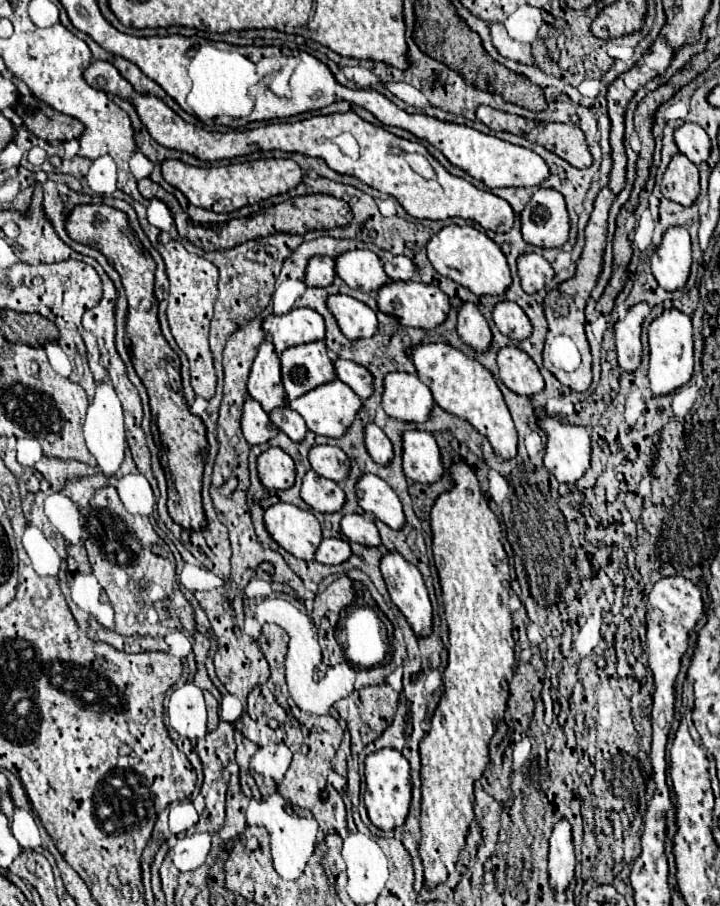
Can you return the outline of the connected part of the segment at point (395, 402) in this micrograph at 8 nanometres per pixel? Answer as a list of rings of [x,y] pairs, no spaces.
[[[389,373],[385,377],[385,393],[381,405],[393,419],[423,423],[431,417],[435,401],[429,387],[423,385],[417,375]]]

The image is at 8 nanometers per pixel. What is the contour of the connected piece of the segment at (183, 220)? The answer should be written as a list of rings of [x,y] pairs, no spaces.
[[[141,179],[139,181],[139,191],[145,199],[159,199],[163,201],[173,217],[175,217],[175,227],[179,231],[179,235],[187,241],[191,241],[193,245],[197,245],[203,251],[227,251],[235,245],[241,245],[245,241],[251,239],[259,239],[259,237],[267,237],[267,235],[275,235],[275,233],[291,233],[291,235],[305,235],[307,231],[313,229],[335,229],[335,227],[345,227],[353,215],[351,215],[351,207],[337,197],[331,195],[303,195],[303,197],[293,197],[289,201],[285,201],[283,205],[275,205],[273,209],[269,209],[267,213],[261,215],[251,215],[247,219],[233,219],[229,223],[223,225],[197,225],[189,219],[189,215],[181,209],[179,201],[167,193],[161,185],[153,183],[151,179]]]

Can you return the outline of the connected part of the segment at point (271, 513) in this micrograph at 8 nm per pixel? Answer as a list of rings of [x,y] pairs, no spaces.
[[[277,503],[265,511],[265,525],[271,537],[293,557],[311,561],[323,535],[317,517],[311,511],[291,503]]]

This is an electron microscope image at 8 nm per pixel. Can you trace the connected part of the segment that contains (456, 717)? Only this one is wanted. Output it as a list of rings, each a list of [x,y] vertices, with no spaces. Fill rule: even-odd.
[[[453,463],[451,475],[455,487],[437,497],[431,509],[431,529],[433,529],[433,557],[439,573],[439,583],[443,589],[443,609],[449,625],[449,663],[443,675],[445,693],[433,713],[431,729],[419,743],[421,751],[421,841],[419,855],[425,869],[425,887],[435,887],[443,883],[449,875],[451,863],[457,861],[469,825],[475,817],[475,797],[473,783],[479,779],[489,763],[489,741],[497,729],[497,723],[503,719],[505,703],[509,697],[509,681],[515,667],[515,641],[513,641],[513,617],[507,607],[507,597],[511,591],[509,585],[509,559],[501,543],[501,525],[497,515],[489,509],[475,473],[467,463]]]

